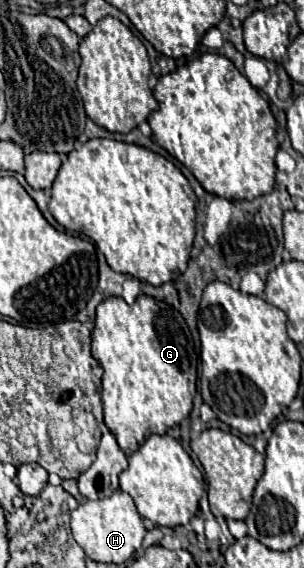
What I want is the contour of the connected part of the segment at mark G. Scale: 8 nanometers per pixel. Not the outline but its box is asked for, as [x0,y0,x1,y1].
[93,296,197,454]

